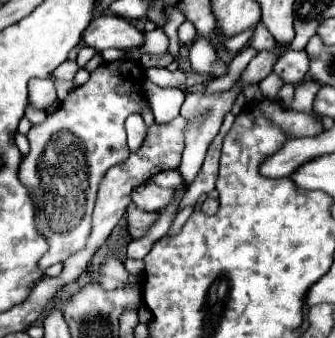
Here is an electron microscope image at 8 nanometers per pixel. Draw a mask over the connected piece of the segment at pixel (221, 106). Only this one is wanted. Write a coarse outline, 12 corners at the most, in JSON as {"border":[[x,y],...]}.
{"border":[[241,85],[225,93],[193,91],[181,115],[189,121],[179,165],[187,185]]}

